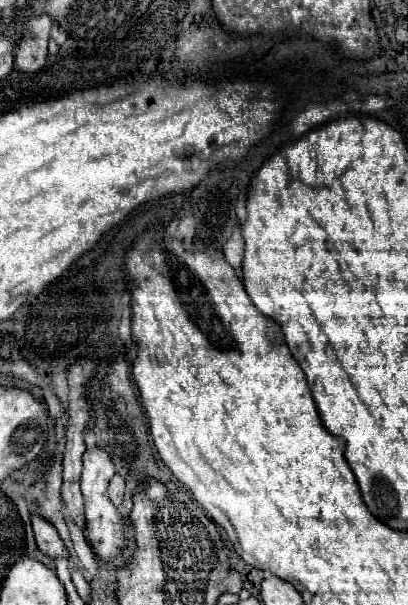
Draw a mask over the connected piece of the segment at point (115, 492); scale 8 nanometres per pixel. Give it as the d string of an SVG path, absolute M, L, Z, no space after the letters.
M114 475L110 485L108 485L108 495L110 495L110 501L120 507L122 505L122 497L124 497L124 479L120 475Z

